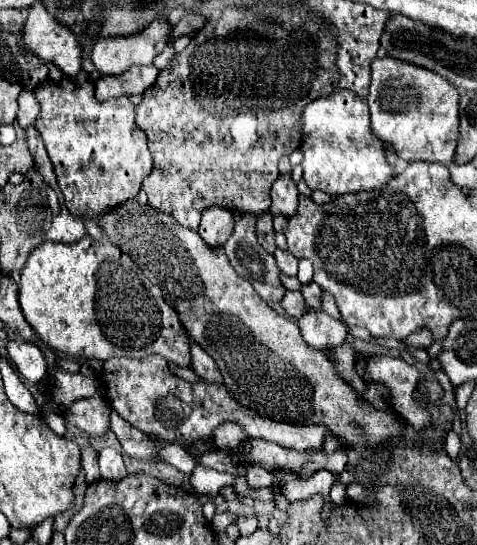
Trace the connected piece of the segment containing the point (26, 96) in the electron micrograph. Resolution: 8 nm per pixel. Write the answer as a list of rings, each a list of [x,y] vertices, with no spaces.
[[[23,91],[19,95],[19,113],[17,113],[17,123],[21,129],[27,129],[31,123],[35,123],[41,107],[35,101],[33,91]]]

